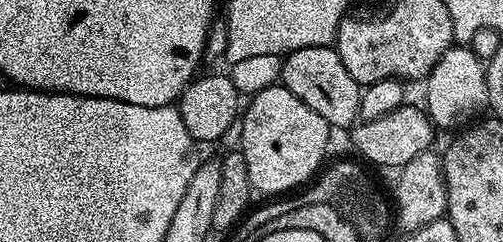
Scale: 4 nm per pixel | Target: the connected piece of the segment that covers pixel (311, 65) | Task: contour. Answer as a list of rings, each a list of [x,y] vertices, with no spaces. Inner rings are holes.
[[[328,45],[304,47],[300,51],[285,54],[282,63],[281,84],[292,91],[296,99],[308,103],[308,107],[312,107],[312,111],[316,111],[316,115],[320,115],[320,119],[324,119],[327,125],[335,130],[345,130],[359,120],[364,89],[356,79],[352,79],[352,75],[348,75],[348,67],[340,63],[337,48]]]

